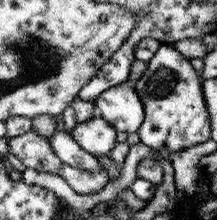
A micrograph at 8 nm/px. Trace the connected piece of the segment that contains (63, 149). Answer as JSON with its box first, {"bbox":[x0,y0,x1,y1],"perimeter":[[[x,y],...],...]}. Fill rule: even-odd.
{"bbox":[49,125,102,172],"perimeter":[[[62,125],[55,128],[49,142],[54,154],[62,164],[72,168],[89,170],[90,172],[102,169],[97,158],[86,152],[72,138],[71,133],[63,129]]]}

